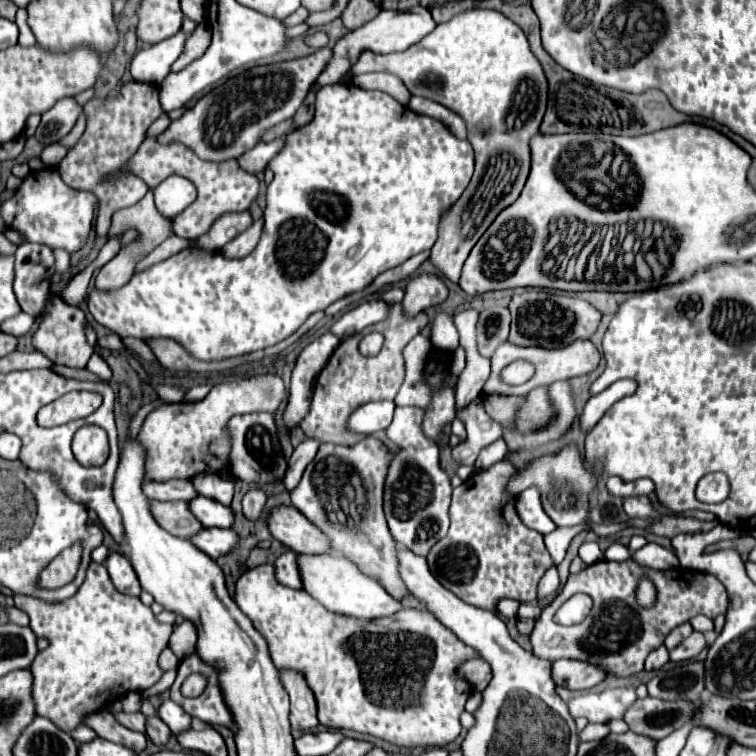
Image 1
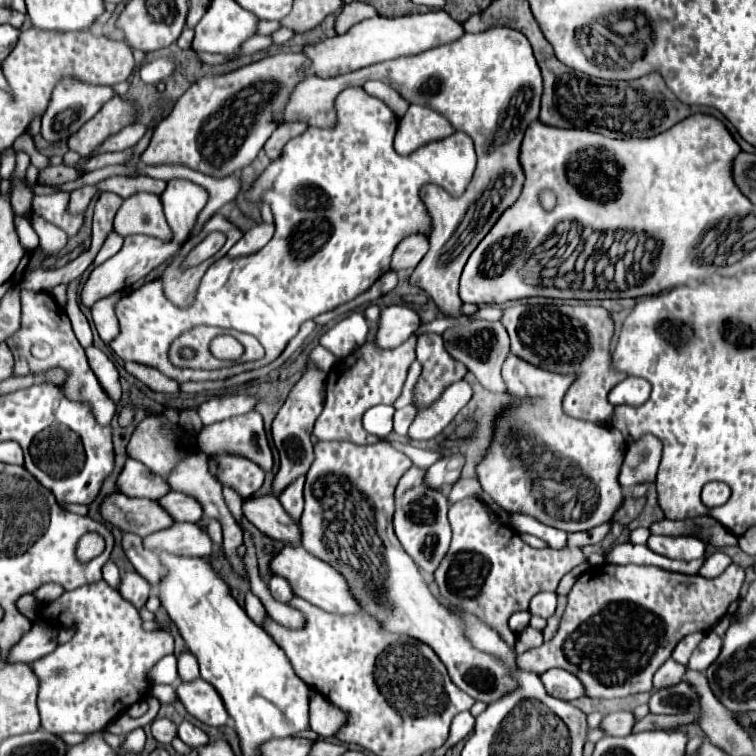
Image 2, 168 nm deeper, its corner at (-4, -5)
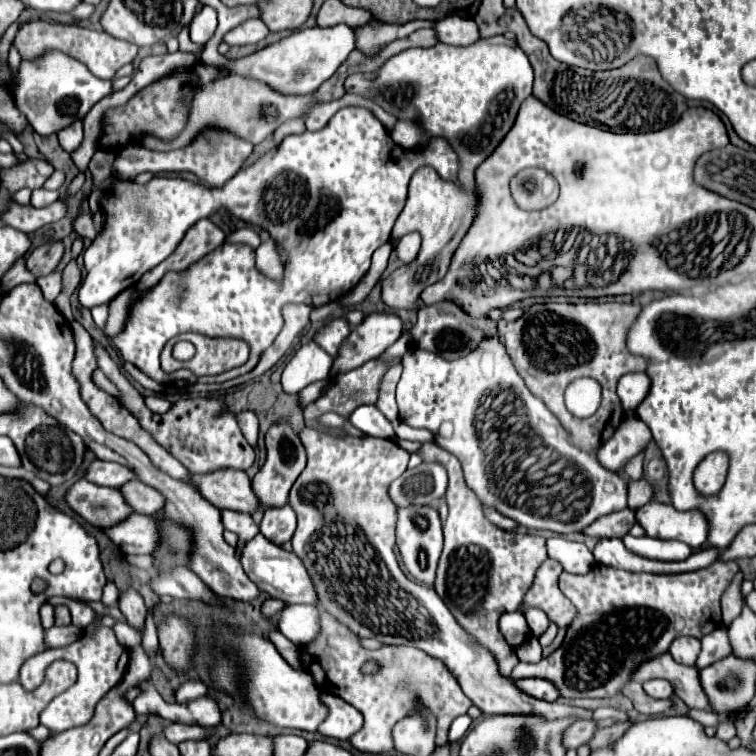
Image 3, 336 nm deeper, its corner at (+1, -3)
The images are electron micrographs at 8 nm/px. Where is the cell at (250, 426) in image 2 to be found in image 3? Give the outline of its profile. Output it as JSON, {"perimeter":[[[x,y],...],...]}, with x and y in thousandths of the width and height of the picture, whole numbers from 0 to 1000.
{"perimeter":[[[319,544],[311,549],[316,565],[319,565],[319,573],[321,578],[329,583],[332,591],[340,591],[340,573],[343,573],[343,560],[340,560],[340,552],[335,544]]]}

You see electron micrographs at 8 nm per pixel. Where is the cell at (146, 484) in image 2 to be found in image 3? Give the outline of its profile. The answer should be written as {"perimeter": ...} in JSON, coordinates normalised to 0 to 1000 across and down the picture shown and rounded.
{"perimeter":[[[123,610],[118,623],[115,623],[115,634],[128,639],[128,642],[139,642],[139,644],[163,644],[165,639],[181,634],[176,620],[157,615],[157,612],[144,612],[144,610]]]}

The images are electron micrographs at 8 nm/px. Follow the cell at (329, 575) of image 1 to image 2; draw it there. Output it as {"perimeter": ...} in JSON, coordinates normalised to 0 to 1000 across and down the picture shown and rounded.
{"perimeter":[[[376,721],[376,726],[368,729],[357,739],[354,750],[357,750],[360,761],[373,761],[376,766],[381,766],[384,776],[389,776],[392,790],[397,790],[413,800],[421,800],[423,806],[429,806],[434,811],[474,811],[476,808],[476,800],[460,782],[458,766],[442,750],[437,750],[434,745],[426,745],[423,739],[415,739],[415,734],[410,734],[399,724]]]}

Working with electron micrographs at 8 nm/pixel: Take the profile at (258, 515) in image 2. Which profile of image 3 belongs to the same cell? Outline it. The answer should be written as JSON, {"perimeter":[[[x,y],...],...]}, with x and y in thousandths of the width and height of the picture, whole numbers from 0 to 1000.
{"perimeter":[[[276,626],[276,631],[255,631],[255,636],[266,642],[266,652],[271,652],[271,660],[287,668],[287,673],[308,673],[329,681],[345,673],[345,663],[335,649],[327,626]]]}

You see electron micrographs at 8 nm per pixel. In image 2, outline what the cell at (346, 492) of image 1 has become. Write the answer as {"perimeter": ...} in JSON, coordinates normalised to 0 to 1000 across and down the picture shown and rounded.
{"perimeter":[[[421,583],[415,599],[418,607],[402,642],[399,724],[455,761],[468,792],[479,798],[479,811],[495,813],[516,837],[542,840],[571,856],[590,880],[595,898],[614,917],[646,933],[669,914],[680,914],[680,898],[675,898],[669,880],[659,877],[653,866],[632,861],[616,845],[611,816],[571,787],[556,753],[521,708],[521,647],[545,610],[513,583],[495,589]]]}

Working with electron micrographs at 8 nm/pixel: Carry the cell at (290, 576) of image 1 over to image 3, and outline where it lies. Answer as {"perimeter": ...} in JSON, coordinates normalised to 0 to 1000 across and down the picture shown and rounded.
{"perimeter":[[[356,790],[351,798],[348,798],[348,803],[345,803],[345,808],[348,808],[348,813],[351,816],[358,816],[358,813],[366,813],[374,803],[377,803],[380,798],[377,795],[372,795],[372,792],[361,792],[361,790]]]}

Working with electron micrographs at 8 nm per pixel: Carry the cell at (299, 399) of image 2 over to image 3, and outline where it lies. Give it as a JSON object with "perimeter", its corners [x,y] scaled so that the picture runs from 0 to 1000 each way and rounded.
{"perimeter":[[[380,557],[361,560],[351,575],[351,586],[353,586],[353,610],[343,620],[343,626],[332,634],[332,642],[335,642],[335,649],[340,652],[340,657],[345,657],[345,663],[351,663],[351,673],[353,673],[358,668],[377,668],[380,665],[382,647],[388,644],[393,631],[403,620],[406,599],[403,599],[398,581],[396,581],[396,573]]]}

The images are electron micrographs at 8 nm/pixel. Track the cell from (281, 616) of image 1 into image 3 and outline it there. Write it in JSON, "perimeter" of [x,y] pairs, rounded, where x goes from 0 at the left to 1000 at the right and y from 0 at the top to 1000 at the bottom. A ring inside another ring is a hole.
{"perimeter":[[[425,808],[422,837],[414,851],[396,858],[398,880],[417,898],[425,914],[448,919],[483,948],[480,962],[462,978],[462,983],[480,996],[520,996],[520,959],[536,951],[549,933],[567,938],[578,951],[577,987],[591,983],[591,967],[604,946],[618,943],[626,933],[623,925],[610,914],[602,896],[589,885],[583,874],[567,869],[557,858],[541,853],[507,853],[504,858],[488,861],[475,851],[475,843],[454,824],[448,824],[433,808]],[[496,874],[501,888],[480,890],[480,880]]]}

